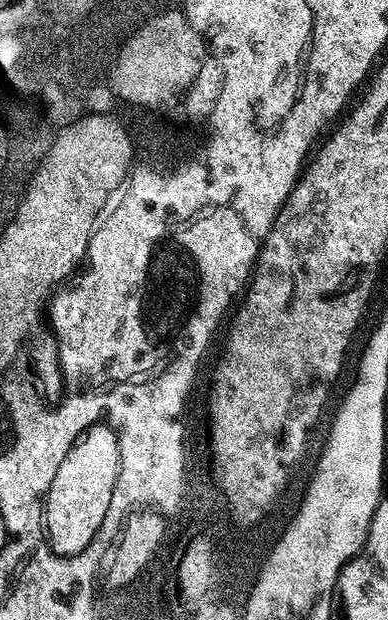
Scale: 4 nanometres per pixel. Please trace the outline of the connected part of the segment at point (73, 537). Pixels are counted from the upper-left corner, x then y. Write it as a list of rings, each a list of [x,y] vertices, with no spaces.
[[[108,423],[93,425],[67,455],[55,483],[51,483],[50,521],[54,525],[54,538],[63,547],[63,556],[77,557],[86,553],[91,539],[99,535],[99,527],[103,527],[103,519],[107,519],[107,510],[119,493],[117,480],[122,464],[121,444]]]

